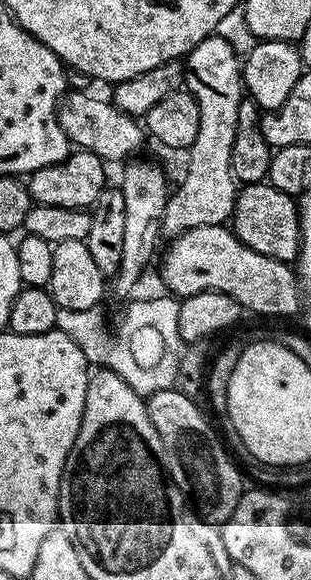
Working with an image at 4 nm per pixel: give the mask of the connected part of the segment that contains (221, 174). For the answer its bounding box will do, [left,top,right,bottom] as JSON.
[161,33,243,237]

